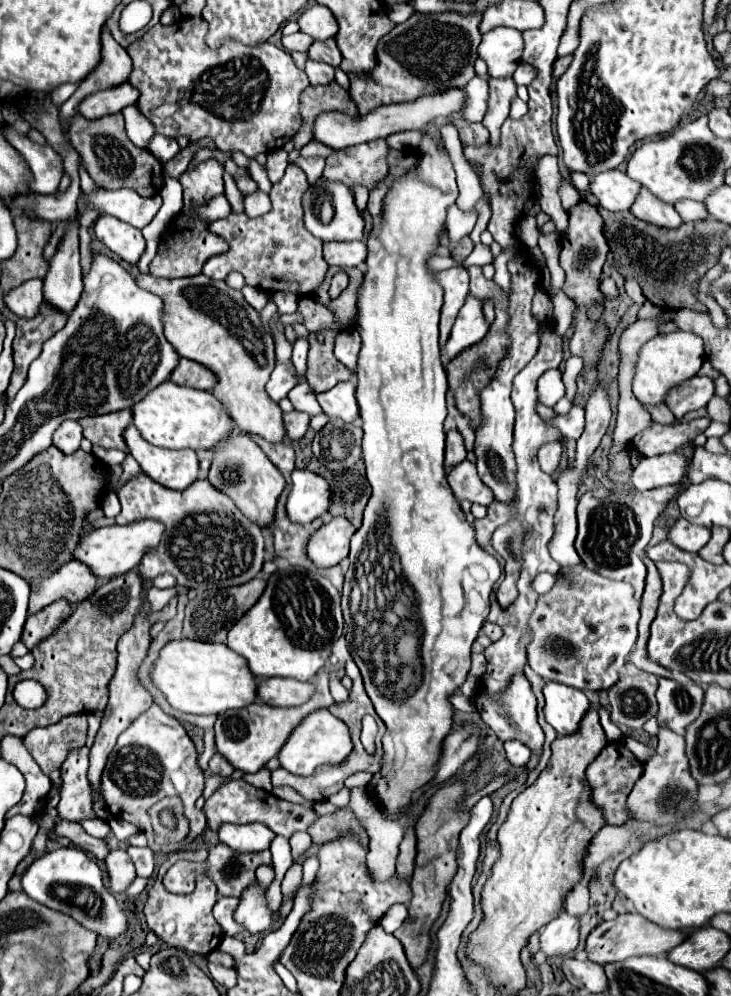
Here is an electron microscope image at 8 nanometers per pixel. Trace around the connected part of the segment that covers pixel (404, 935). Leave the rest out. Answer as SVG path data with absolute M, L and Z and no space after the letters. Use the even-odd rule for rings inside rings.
M451 782L441 786L421 818L417 820L417 858L415 858L415 870L411 876L411 890L413 890L413 900L409 904L409 916L401 924L399 930L393 934L399 938L399 942L405 948L407 960L413 970L417 970L429 956L431 948L431 928L433 922L441 914L443 900L447 896L447 884L453 880L457 872L457 846L459 846L459 832L463 824L467 824L467 810L459 810L457 802L463 798L465 786L463 782Z

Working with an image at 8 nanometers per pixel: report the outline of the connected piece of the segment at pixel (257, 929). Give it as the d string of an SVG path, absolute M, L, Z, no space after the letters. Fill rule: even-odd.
M259 880L249 884L241 898L239 906L235 910L235 922L245 928L249 934L261 934L261 932L271 932L273 924L277 922L277 912L273 912L267 906L267 890L261 888Z

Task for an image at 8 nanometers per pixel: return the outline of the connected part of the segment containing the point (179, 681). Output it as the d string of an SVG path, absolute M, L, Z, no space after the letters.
M187 638L171 640L153 662L149 678L175 710L187 714L219 714L231 708L245 708L257 698L255 676L251 676L247 662L225 644Z

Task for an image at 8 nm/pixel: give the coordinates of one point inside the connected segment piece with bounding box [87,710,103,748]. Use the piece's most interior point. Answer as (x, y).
(94, 717)

